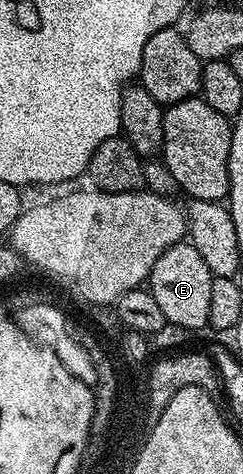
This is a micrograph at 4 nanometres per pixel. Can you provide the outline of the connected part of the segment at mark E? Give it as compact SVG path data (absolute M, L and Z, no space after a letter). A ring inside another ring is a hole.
M183 240L158 257L150 269L148 289L156 304L160 304L160 312L164 312L167 323L202 332L208 326L208 303L212 297L213 279L203 257L189 240Z

